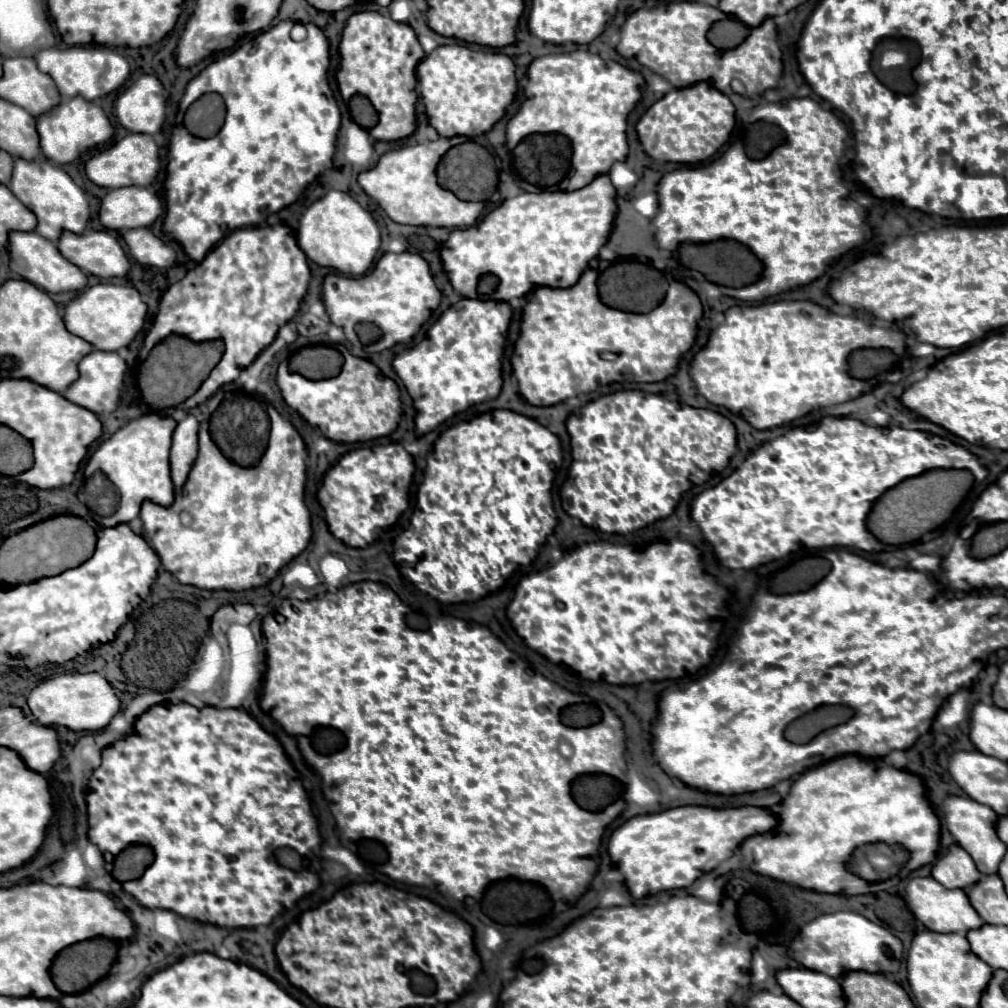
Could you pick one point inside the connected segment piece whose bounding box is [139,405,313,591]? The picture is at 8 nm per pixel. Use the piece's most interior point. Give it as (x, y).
(246, 525)

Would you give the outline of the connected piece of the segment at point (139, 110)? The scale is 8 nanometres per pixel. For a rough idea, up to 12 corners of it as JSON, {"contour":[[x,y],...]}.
{"contour":[[141,75],[115,103],[129,131],[159,133],[165,123],[163,85]]}

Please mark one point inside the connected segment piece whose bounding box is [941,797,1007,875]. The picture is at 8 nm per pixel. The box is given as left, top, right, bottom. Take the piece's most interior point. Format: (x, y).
(973, 825)

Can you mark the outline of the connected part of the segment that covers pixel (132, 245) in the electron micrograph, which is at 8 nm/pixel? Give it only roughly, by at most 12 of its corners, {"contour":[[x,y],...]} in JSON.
{"contour":[[151,229],[125,231],[129,253],[143,265],[171,267],[177,253]]}

